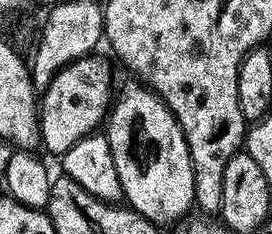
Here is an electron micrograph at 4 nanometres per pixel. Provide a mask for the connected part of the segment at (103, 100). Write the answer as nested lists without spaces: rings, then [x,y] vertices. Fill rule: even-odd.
[[[86,56],[64,66],[40,95],[39,142],[54,156],[67,153],[80,138],[94,133],[110,113],[109,93],[113,90],[113,78],[109,75],[108,64],[97,57]]]

